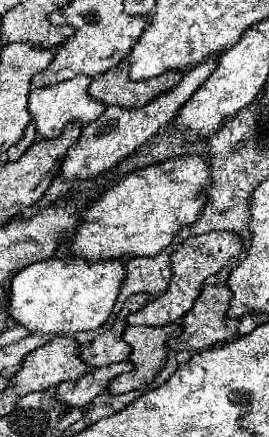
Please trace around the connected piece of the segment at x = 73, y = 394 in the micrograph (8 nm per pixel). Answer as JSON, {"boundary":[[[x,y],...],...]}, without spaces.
{"boundary":[[[123,361],[123,363],[113,363],[113,365],[107,365],[107,367],[101,367],[101,369],[95,369],[85,373],[83,377],[79,377],[77,381],[67,381],[67,383],[61,383],[57,389],[55,389],[55,399],[61,401],[61,403],[67,403],[67,405],[73,405],[73,407],[87,407],[95,395],[103,393],[105,387],[109,385],[109,381],[115,377],[115,375],[121,375],[121,373],[127,373],[133,369],[133,363],[131,361]]]}

